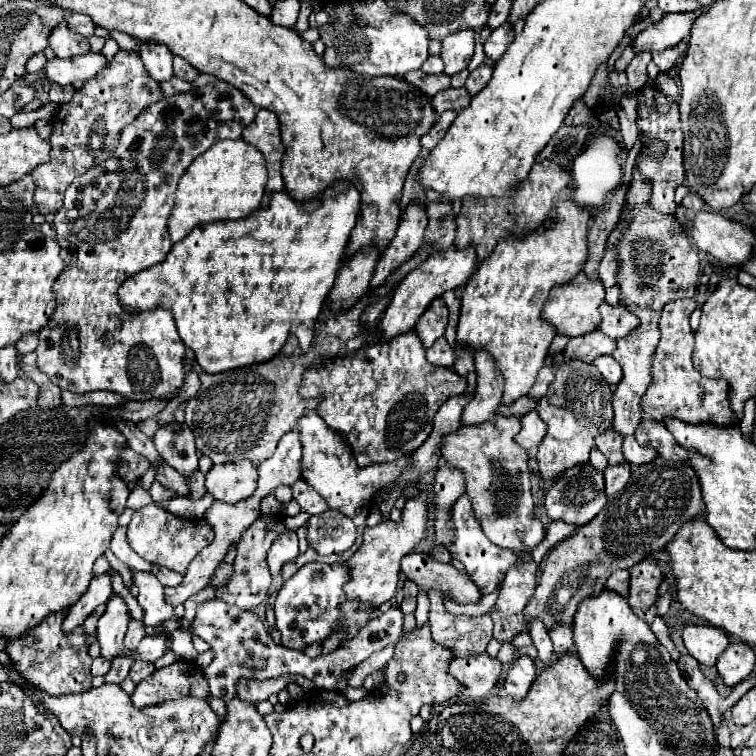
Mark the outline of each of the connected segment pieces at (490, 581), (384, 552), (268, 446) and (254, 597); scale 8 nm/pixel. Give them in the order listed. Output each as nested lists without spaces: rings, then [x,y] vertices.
[[[466,496],[458,498],[458,502],[454,504],[454,510],[452,510],[452,526],[454,526],[454,542],[450,544],[450,556],[460,560],[468,572],[468,576],[480,586],[480,590],[484,594],[490,594],[496,590],[498,582],[504,578],[506,570],[516,562],[516,554],[512,550],[502,550],[500,546],[494,546],[486,534],[482,532],[482,526],[478,524],[478,520],[474,518],[474,512],[472,512],[472,506],[470,506],[470,500]]]
[[[420,492],[418,498],[412,498],[406,502],[398,522],[388,520],[384,524],[366,528],[364,544],[348,560],[352,580],[344,586],[346,596],[348,598],[358,596],[360,600],[372,602],[374,606],[380,606],[380,604],[392,600],[400,588],[400,562],[426,536],[426,524],[428,524],[428,492]]]
[[[290,334],[284,348],[268,362],[244,366],[240,372],[200,372],[202,388],[188,400],[184,410],[184,422],[196,436],[196,448],[214,464],[250,460],[254,466],[260,466],[274,454],[280,438],[296,426],[296,420],[322,400],[320,396],[310,400],[300,396],[304,370],[306,356],[302,356],[298,338]]]
[[[274,514],[274,516],[260,516],[258,522],[254,522],[254,526],[246,530],[246,534],[242,534],[242,542],[238,542],[238,554],[234,560],[234,576],[226,586],[216,590],[216,598],[224,600],[230,606],[238,606],[242,610],[254,610],[260,602],[266,600],[272,584],[272,576],[266,566],[266,550],[274,544],[274,538],[278,538],[282,530],[286,530],[284,514]]]

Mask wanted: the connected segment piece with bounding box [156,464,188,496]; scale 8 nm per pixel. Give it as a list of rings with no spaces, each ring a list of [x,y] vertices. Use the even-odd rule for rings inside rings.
[[[164,464],[164,466],[158,470],[156,480],[158,480],[158,482],[162,482],[164,486],[168,486],[168,488],[172,488],[172,490],[180,492],[180,494],[184,494],[184,496],[188,494],[188,486],[186,486],[184,478],[182,478],[178,472],[174,472],[168,464]]]

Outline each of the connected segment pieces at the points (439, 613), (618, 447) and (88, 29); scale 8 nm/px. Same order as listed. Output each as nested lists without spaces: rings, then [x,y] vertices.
[[[428,590],[430,596],[430,628],[436,642],[450,648],[454,656],[470,656],[486,652],[492,640],[492,618],[478,616],[468,618],[452,614],[444,608],[442,590]]]
[[[612,426],[606,428],[606,432],[602,432],[602,436],[596,438],[596,446],[600,448],[600,452],[608,458],[610,464],[620,464],[624,462],[624,456],[622,456],[622,436],[616,434],[612,430]]]
[[[70,14],[70,18],[66,20],[72,32],[78,32],[82,36],[92,36],[94,34],[94,22],[88,14]]]

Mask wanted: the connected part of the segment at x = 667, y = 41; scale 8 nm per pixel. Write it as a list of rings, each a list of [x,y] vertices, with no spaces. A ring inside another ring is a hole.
[[[702,10],[686,12],[686,14],[666,14],[660,22],[654,22],[646,26],[636,38],[634,38],[634,52],[656,52],[664,50],[668,46],[680,44],[684,36],[688,36],[690,26],[696,16],[700,16]]]

